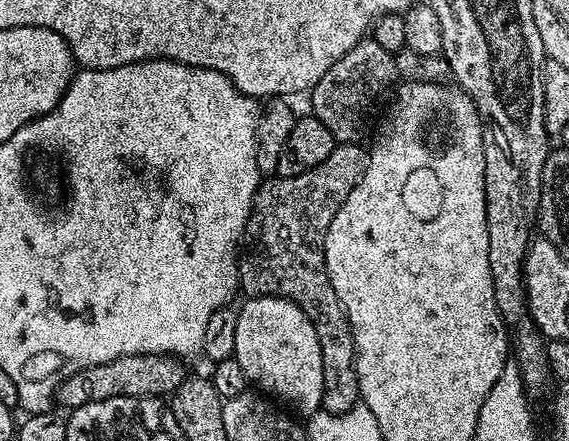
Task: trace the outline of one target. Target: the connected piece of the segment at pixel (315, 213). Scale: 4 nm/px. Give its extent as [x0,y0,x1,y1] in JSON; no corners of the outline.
[238,143,368,415]

